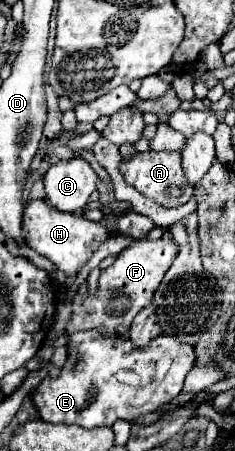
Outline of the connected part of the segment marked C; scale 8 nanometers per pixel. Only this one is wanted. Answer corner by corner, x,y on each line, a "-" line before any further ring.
81,157
51,165
43,179
47,201
55,209
69,213
79,213
87,205
89,195
97,189
97,181
99,177
89,161

